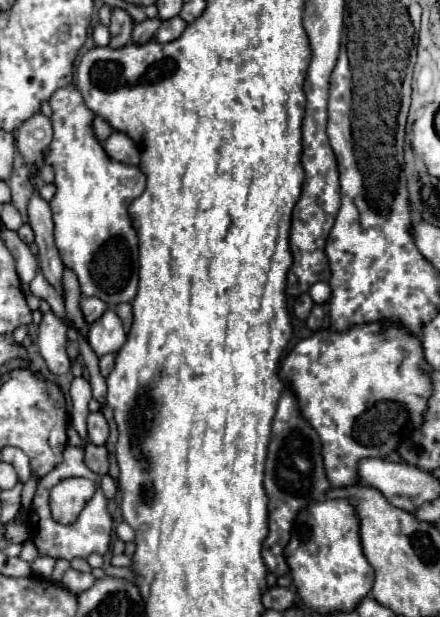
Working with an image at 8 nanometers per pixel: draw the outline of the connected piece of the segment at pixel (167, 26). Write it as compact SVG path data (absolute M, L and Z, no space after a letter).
M175 16L175 18L171 18L171 20L161 22L161 26L159 26L157 34L155 34L155 40L157 40L159 44L173 42L175 38L179 38L179 36L183 34L183 30L185 30L185 28L187 28L187 22L185 22L185 20L181 20L179 16Z

